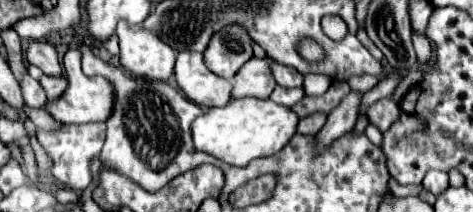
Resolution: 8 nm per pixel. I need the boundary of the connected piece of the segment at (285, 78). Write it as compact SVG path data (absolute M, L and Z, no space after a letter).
M274 62L272 64L272 74L274 74L278 86L284 86L284 88L302 88L304 86L304 76L290 66Z

